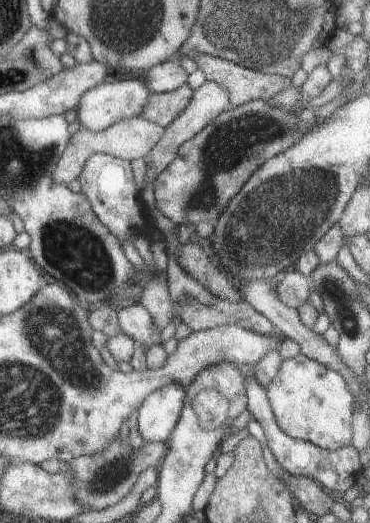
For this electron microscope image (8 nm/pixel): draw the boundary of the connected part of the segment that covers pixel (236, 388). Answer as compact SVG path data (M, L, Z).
M218 363L217 366L208 367L187 388L186 403L192 403L200 391L220 391L230 403L230 417L226 425L248 410L249 397L246 395L246 380L241 367L234 363Z

